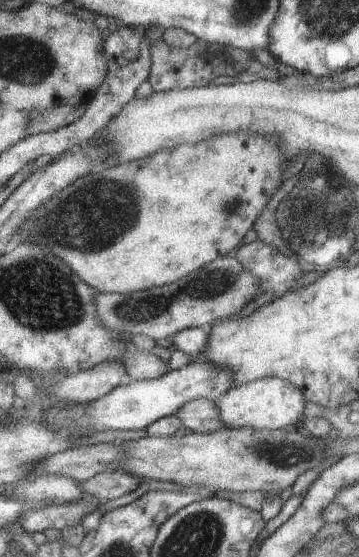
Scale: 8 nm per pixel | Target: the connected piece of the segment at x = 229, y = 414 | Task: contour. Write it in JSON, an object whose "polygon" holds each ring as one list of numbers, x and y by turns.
{"polygon":[[276,377,259,378,239,387,229,388,215,399,219,407,219,419,228,428,278,430,299,427,306,410,306,399,299,387]]}

